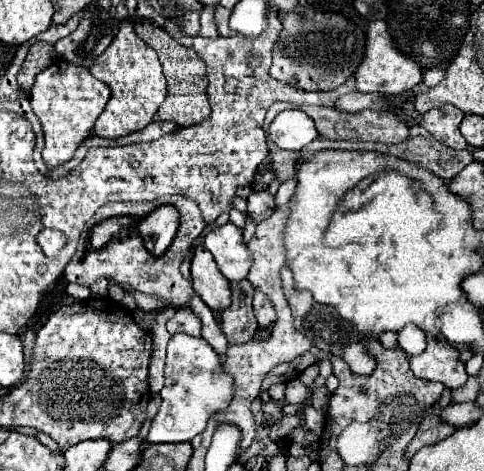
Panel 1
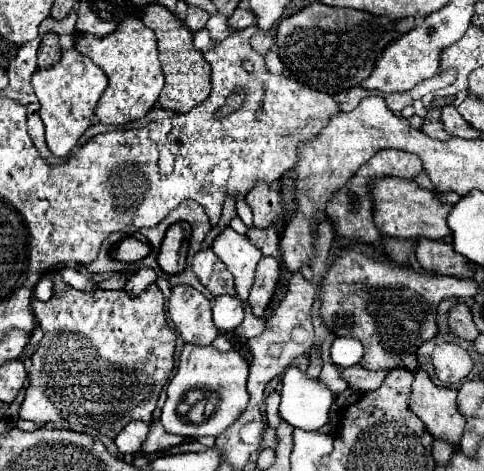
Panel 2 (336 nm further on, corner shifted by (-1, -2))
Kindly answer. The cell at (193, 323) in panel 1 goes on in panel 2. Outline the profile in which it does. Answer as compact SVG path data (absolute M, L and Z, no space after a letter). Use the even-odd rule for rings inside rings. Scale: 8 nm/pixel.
M175 286L169 298L169 314L185 342L209 346L219 334L211 318L211 302L191 286Z

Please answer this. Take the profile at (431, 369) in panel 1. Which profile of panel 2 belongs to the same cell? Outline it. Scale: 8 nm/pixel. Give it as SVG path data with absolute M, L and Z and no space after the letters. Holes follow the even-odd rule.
M425 370L415 372L409 408L421 416L429 434L435 440L447 440L453 448L459 446L463 434L463 416L457 410L457 392L435 386Z

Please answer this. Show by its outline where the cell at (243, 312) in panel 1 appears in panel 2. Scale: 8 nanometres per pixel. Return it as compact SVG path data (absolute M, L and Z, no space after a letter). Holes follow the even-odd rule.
M245 306L245 320L241 322L241 326L237 326L235 334L241 338L241 340L249 340L249 338L255 338L259 336L261 332L265 330L265 320L263 318L257 318L249 306Z

